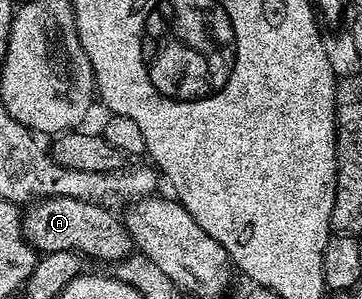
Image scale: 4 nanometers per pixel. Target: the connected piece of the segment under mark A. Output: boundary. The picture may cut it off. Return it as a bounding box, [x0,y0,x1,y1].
[23,196,135,264]

